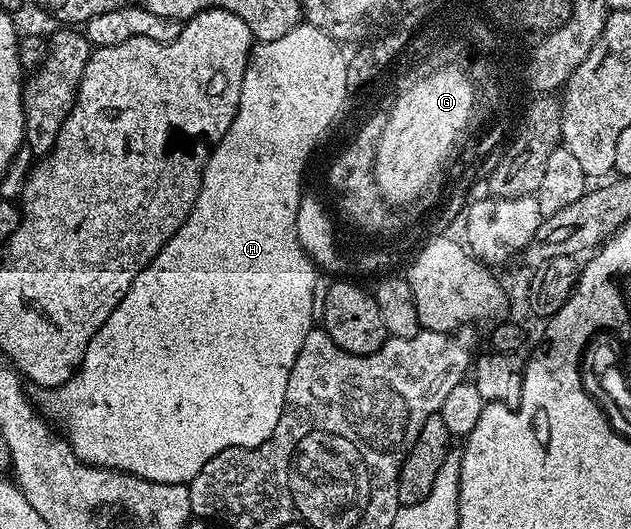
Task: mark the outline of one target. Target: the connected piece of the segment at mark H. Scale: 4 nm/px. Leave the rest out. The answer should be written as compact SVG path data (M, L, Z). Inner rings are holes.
M300 21L283 37L256 42L252 46L233 125L229 125L225 137L221 137L219 144L211 150L211 156L203 170L199 196L185 225L181 225L175 236L153 256L151 264L137 273L129 293L121 297L117 309L109 313L105 325L101 325L99 332L89 341L89 349L85 349L85 357L71 380L44 394L47 396L41 402L42 414L62 428L68 445L82 463L88 463L90 467L108 467L110 471L123 471L126 475L136 475L145 481L189 485L193 477L197 477L197 473L201 473L201 469L205 469L205 465L213 461L213 457L217 457L217 453L234 447L256 447L269 441L273 429L277 429L277 421L281 421L283 407L287 404L285 389L289 385L293 361L297 361L297 353L301 353L301 345L305 345L305 337L312 331L317 318L311 313L311 269L303 267L303 251L299 251L295 243L295 190L297 169L303 163L303 155L289 147L283 147L271 135L271 123L299 123L299 133L313 141L321 125L326 124L327 118L334 114L342 100L343 89L346 87L343 77L349 66L348 56L343 56L343 51L344 48L333 37L329 37L329 33L306 21Z

